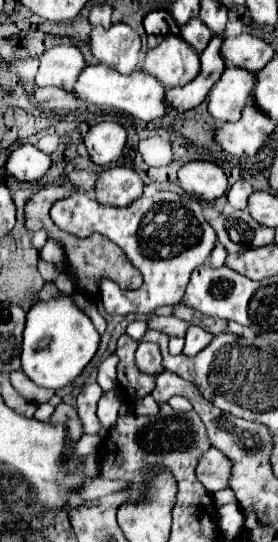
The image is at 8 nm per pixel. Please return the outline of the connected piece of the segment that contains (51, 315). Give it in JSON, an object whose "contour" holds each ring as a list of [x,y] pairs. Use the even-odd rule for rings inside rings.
{"contour":[[[60,293],[48,301],[38,301],[26,315],[22,343],[22,371],[40,387],[62,389],[72,383],[90,363],[100,343],[90,317],[74,303],[72,295]]]}

